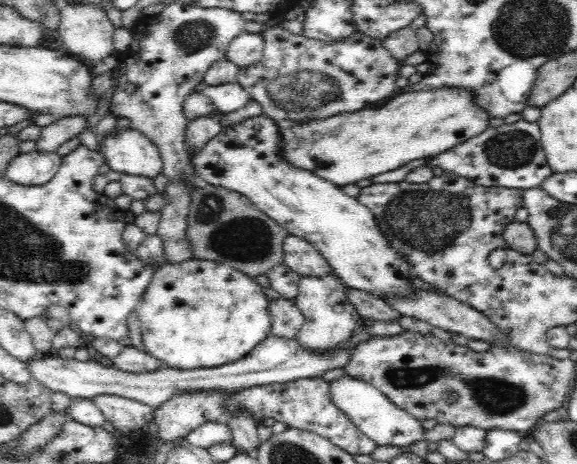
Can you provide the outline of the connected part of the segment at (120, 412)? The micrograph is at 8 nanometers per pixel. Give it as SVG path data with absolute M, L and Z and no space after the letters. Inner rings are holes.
M100 394L93 401L103 412L105 419L123 436L128 436L136 428L150 423L155 413L154 407L121 396Z

